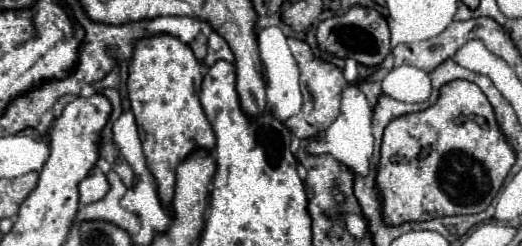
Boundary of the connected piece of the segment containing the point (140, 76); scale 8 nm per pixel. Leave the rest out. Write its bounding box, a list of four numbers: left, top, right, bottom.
[129,33,217,217]

